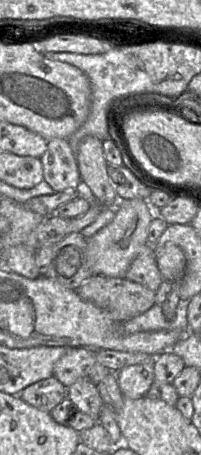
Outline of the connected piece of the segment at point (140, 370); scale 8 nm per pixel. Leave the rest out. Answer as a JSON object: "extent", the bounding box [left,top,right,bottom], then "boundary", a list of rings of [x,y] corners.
{"extent":[117,361,154,397],"boundary":[[[154,361],[130,365],[117,372],[119,388],[124,397],[145,396],[154,381]]]}

